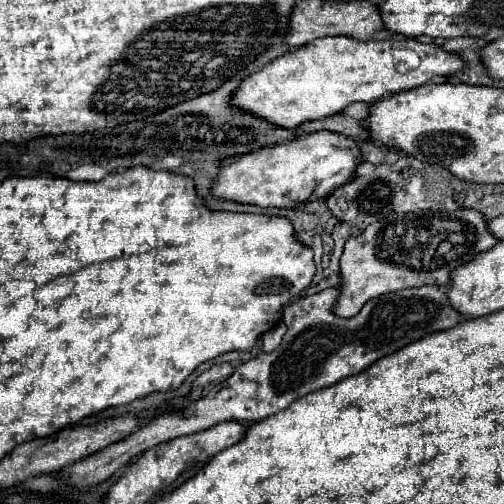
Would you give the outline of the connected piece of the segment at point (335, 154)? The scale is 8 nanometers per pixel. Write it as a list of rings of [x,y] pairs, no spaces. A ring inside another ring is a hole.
[[[316,131],[310,135],[300,135],[282,145],[262,147],[234,159],[228,165],[222,165],[212,181],[212,195],[222,201],[290,209],[292,203],[328,197],[334,187],[340,187],[352,179],[358,163],[362,163],[360,149],[356,149],[352,139],[330,131]]]

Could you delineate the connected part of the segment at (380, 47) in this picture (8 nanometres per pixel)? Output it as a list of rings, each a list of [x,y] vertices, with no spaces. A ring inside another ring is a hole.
[[[324,37],[288,51],[288,55],[274,59],[274,63],[268,63],[262,71],[254,71],[254,75],[246,75],[230,95],[230,105],[250,115],[258,115],[258,119],[266,119],[276,127],[296,129],[304,121],[340,113],[356,101],[374,103],[394,93],[420,87],[436,75],[452,75],[462,67],[462,59],[456,53],[446,53],[434,43],[426,45],[416,39],[356,41],[350,37]],[[398,47],[416,51],[420,55],[420,67],[400,75],[392,61],[392,53]]]

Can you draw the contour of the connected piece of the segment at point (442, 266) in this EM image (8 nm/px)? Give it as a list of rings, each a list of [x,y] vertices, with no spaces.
[[[474,209],[392,213],[378,223],[370,223],[360,235],[346,241],[340,257],[340,297],[334,315],[354,317],[366,301],[406,287],[446,287],[456,267],[496,243],[486,229],[486,219]]]

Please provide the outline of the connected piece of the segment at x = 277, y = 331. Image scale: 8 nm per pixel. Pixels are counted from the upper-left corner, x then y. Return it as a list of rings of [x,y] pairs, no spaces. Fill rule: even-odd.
[[[280,321],[280,323],[272,329],[272,331],[268,331],[266,335],[262,335],[262,341],[264,341],[264,351],[274,351],[274,349],[280,345],[280,341],[282,341],[284,333],[286,333],[286,325]]]

